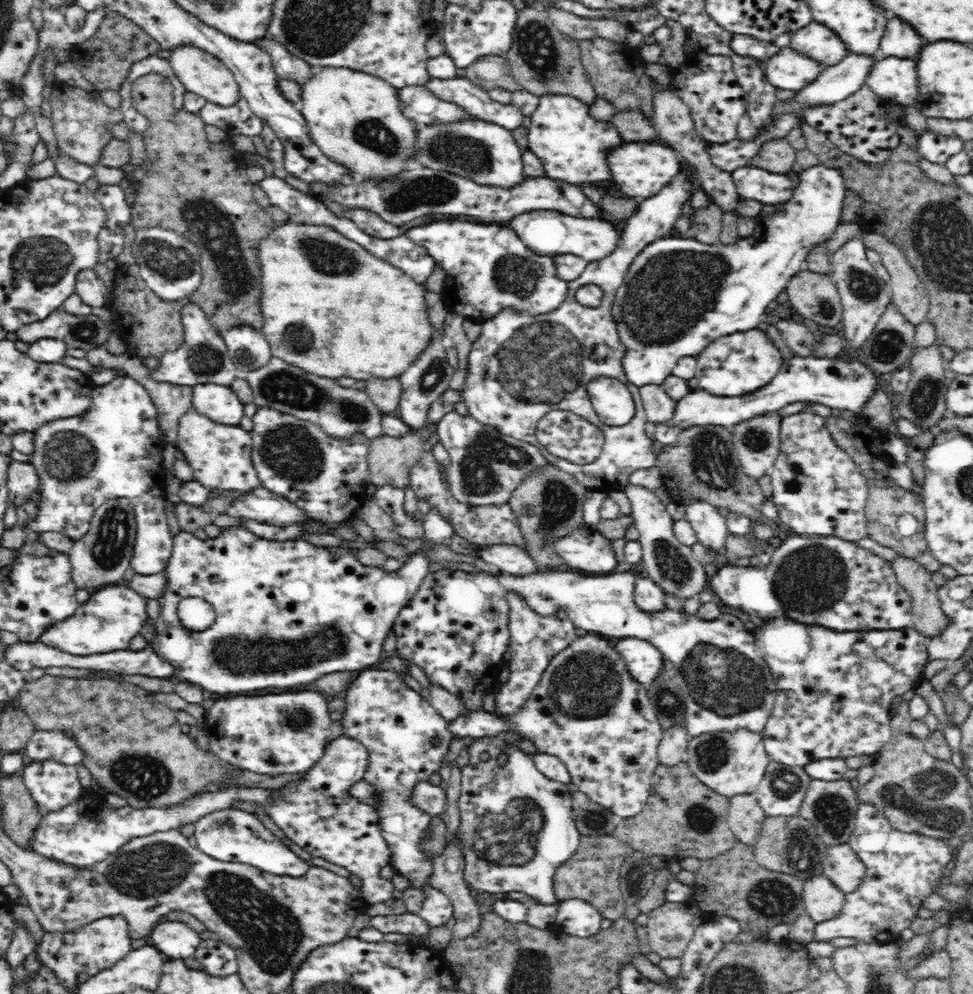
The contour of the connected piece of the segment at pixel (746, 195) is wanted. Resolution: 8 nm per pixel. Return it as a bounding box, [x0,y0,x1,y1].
[731,166,796,204]

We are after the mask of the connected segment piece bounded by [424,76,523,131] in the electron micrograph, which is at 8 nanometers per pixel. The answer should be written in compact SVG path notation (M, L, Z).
M454 77L448 80L430 79L424 84L438 98L444 102L453 102L464 108L467 114L472 114L476 119L484 119L496 123L508 130L522 127L523 114L517 106L500 104L492 99L488 92L472 84L463 77Z

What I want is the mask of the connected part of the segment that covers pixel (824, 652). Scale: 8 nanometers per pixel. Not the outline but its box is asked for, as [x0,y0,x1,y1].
[749,618,928,767]

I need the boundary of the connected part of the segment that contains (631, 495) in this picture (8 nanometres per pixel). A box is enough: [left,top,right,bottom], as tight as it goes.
[622,484,708,601]

